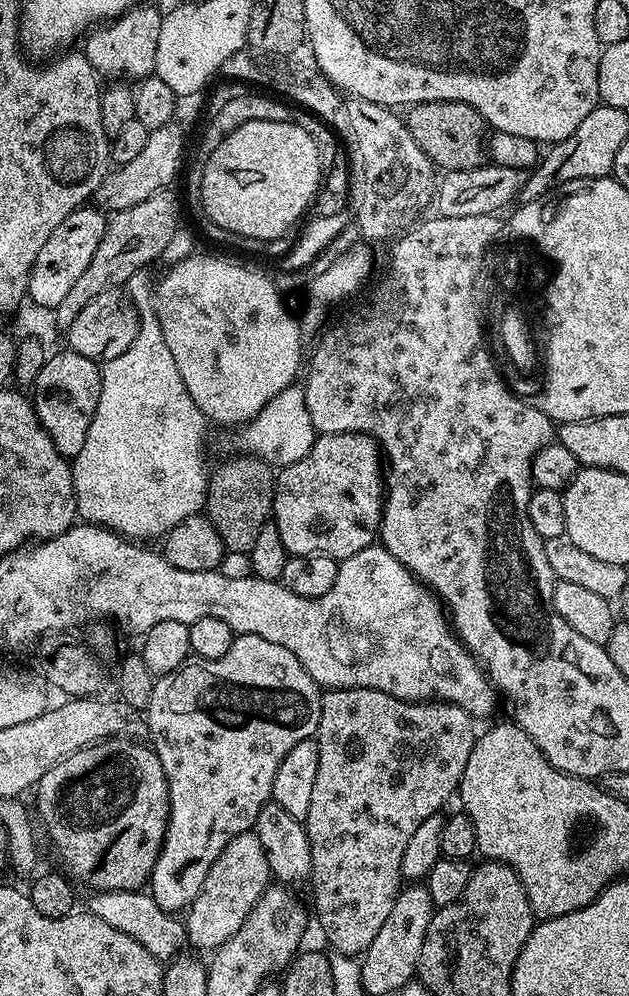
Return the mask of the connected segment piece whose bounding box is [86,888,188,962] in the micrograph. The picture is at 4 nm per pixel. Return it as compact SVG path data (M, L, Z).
M109 888L97 891L95 895L96 897L86 904L87 911L93 916L102 918L106 926L114 926L114 930L122 930L122 934L130 934L130 938L134 938L138 946L146 946L146 950L150 950L150 954L156 960L167 962L185 951L188 944L185 921L162 910L147 891Z

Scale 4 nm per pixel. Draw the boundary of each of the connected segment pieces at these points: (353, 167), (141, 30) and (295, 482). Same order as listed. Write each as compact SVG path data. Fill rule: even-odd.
M351 97L346 102L348 110L348 132L342 136L346 142L348 158L348 184L346 196L350 198L350 206L361 234L368 240L384 240L395 237L405 231L414 221L416 214L427 205L431 205L435 197L438 176L435 165L421 147L414 142L403 119L385 105L366 102L365 99Z
M140 2L116 19L93 27L83 41L85 44L82 44L82 51L90 66L96 69L97 77L112 76L108 78L119 78L124 82L139 82L156 71L158 30L162 30L161 9Z
M329 432L317 435L314 446L298 462L283 465L276 478L276 493L272 499L271 523L276 525L278 534L282 536L282 546L289 556L329 556L338 562L358 554L363 548L373 547L380 531L380 522L384 515L384 498L386 495L386 480L382 475L382 449L371 436L363 432Z

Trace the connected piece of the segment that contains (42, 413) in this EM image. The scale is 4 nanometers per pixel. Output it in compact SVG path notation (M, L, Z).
M63 350L57 356L49 355L34 385L34 407L40 425L50 434L54 446L64 456L74 458L86 442L94 410L98 410L98 398L102 390L102 368L97 361L82 358L82 354Z

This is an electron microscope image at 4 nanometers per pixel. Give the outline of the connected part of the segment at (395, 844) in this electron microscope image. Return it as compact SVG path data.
M330 688L321 695L320 698L320 726L316 729L315 742L318 746L318 774L314 778L314 791L310 794L310 810L307 818L302 822L304 829L308 831L308 841L310 842L310 854L312 855L312 875L310 877L310 885L312 884L312 904L314 909L314 916L320 919L320 928L324 931L324 936L328 939L328 944L332 947L333 953L342 956L351 956L353 958L359 957L370 946L370 942L374 942L375 936L378 934L382 922L386 922L390 910L394 907L394 898L400 892L402 887L402 877L400 871L402 870L402 854L406 854L406 842L410 842L410 837L414 834L414 830L418 830L418 826L422 822L426 822L426 818L437 815L441 811L440 807L447 802L448 799L453 799L454 793L459 789L460 779L462 778L462 770L466 770L466 762L470 758L470 750L474 750L476 745L476 737L478 735L478 728L475 728L473 717L469 716L468 712L462 710L453 704L445 704L443 702L413 702L410 700L399 700L390 694L382 694L382 690L374 690L373 688Z

